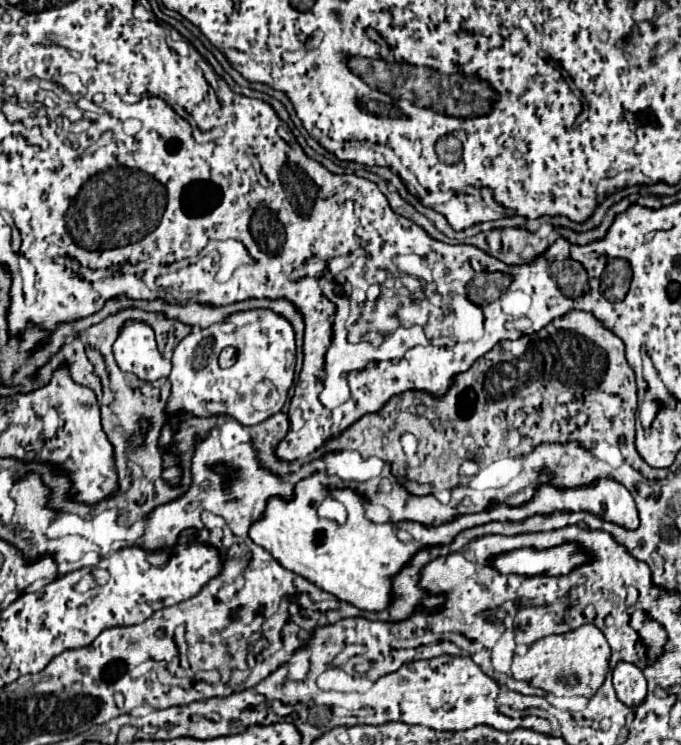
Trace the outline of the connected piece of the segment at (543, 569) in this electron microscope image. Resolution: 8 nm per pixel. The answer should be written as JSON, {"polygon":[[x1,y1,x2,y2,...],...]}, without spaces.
{"polygon":[[563,544,557,548,551,548,549,552,529,552,529,548,509,552,509,556,497,556,493,564,497,564,497,570,501,574,551,574,559,576,561,572,571,572,585,560,585,554,577,552,573,544]]}

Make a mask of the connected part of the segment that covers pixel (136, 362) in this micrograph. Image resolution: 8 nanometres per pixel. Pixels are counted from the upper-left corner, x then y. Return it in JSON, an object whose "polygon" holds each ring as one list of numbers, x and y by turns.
{"polygon":[[127,322,113,344,119,368,137,374,141,380,143,380,143,356,147,356,147,340,153,340,153,330,147,324]]}

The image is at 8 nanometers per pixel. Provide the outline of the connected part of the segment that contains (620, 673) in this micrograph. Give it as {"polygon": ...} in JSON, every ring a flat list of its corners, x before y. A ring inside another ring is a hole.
{"polygon":[[617,664,613,670,613,686,617,690,617,698,627,706,639,706,647,696,647,680,635,664]]}

